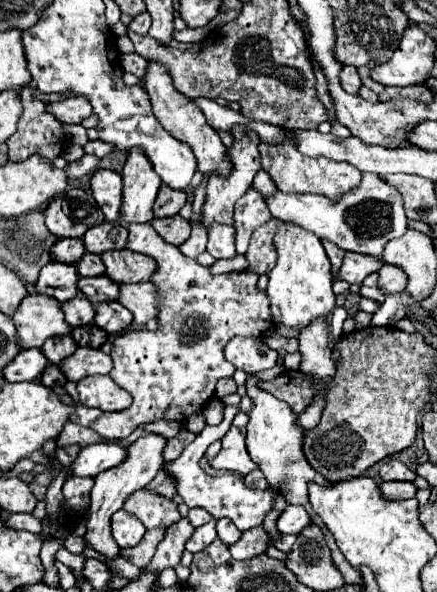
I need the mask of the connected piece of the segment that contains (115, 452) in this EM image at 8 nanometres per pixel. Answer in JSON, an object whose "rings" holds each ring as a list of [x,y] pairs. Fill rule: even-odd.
{"rings":[[[95,443],[81,449],[67,473],[73,477],[95,477],[105,469],[119,465],[125,459],[125,449],[115,443]]]}

